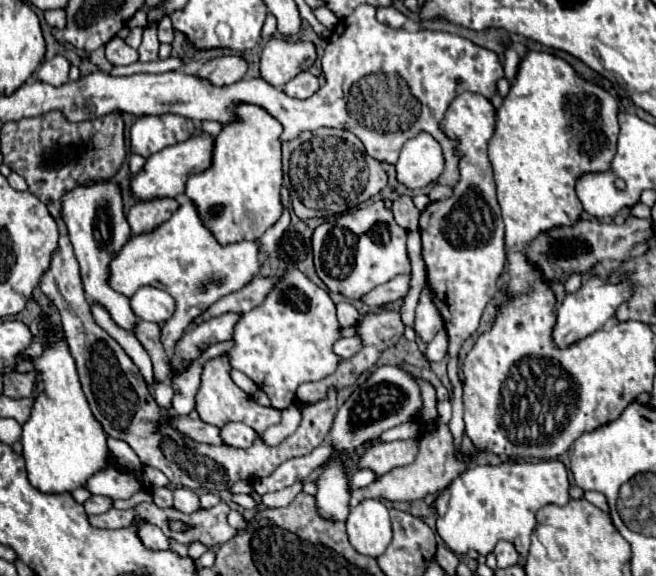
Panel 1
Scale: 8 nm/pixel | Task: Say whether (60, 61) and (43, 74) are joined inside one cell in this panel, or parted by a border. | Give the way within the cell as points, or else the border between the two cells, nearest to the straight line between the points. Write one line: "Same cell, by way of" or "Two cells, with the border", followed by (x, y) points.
Same cell, by way of (52, 80)

